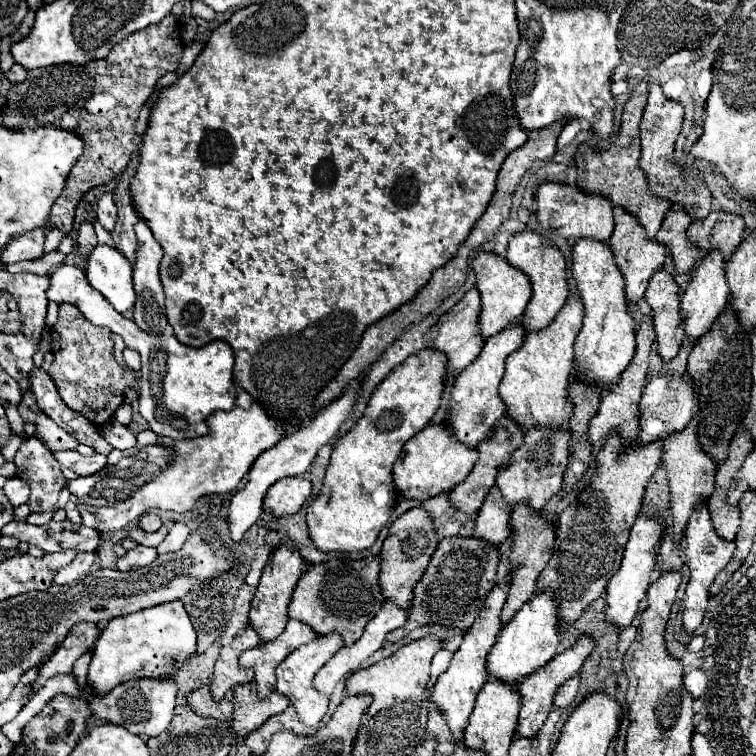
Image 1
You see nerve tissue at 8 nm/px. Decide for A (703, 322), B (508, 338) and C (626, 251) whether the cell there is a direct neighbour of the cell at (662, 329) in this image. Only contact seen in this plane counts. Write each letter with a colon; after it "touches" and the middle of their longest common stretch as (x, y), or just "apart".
A: touches (680, 312)
B: apart
C: touches (649, 279)

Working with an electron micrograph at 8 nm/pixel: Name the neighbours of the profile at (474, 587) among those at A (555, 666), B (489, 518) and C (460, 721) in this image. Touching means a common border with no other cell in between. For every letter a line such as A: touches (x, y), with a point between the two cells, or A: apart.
A: apart
B: touches (486, 540)
C: touches (489, 591)

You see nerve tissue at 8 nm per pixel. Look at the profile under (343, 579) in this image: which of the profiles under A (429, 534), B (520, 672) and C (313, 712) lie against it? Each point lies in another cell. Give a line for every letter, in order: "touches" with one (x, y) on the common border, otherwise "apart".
A: touches (378, 577)
B: apart
C: touches (334, 631)

